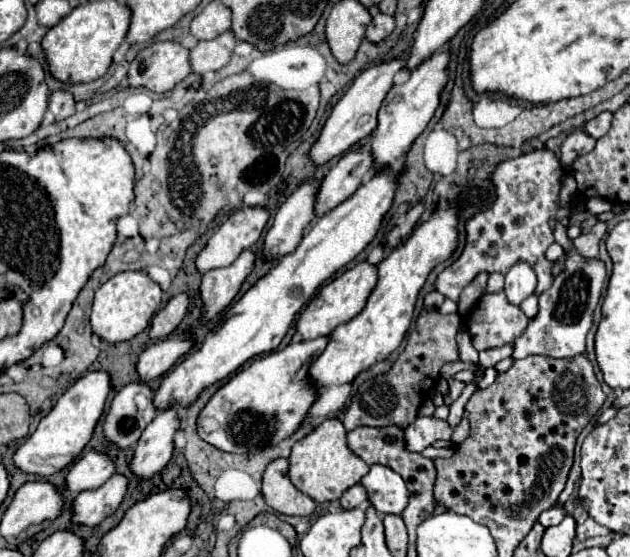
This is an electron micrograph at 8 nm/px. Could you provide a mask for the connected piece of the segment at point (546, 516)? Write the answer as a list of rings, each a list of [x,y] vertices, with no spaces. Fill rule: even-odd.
[[[553,505],[551,509],[543,511],[541,517],[539,517],[539,523],[543,523],[545,527],[551,527],[551,525],[559,525],[559,521],[563,521],[563,517],[567,515],[567,511],[561,507],[561,505]]]

